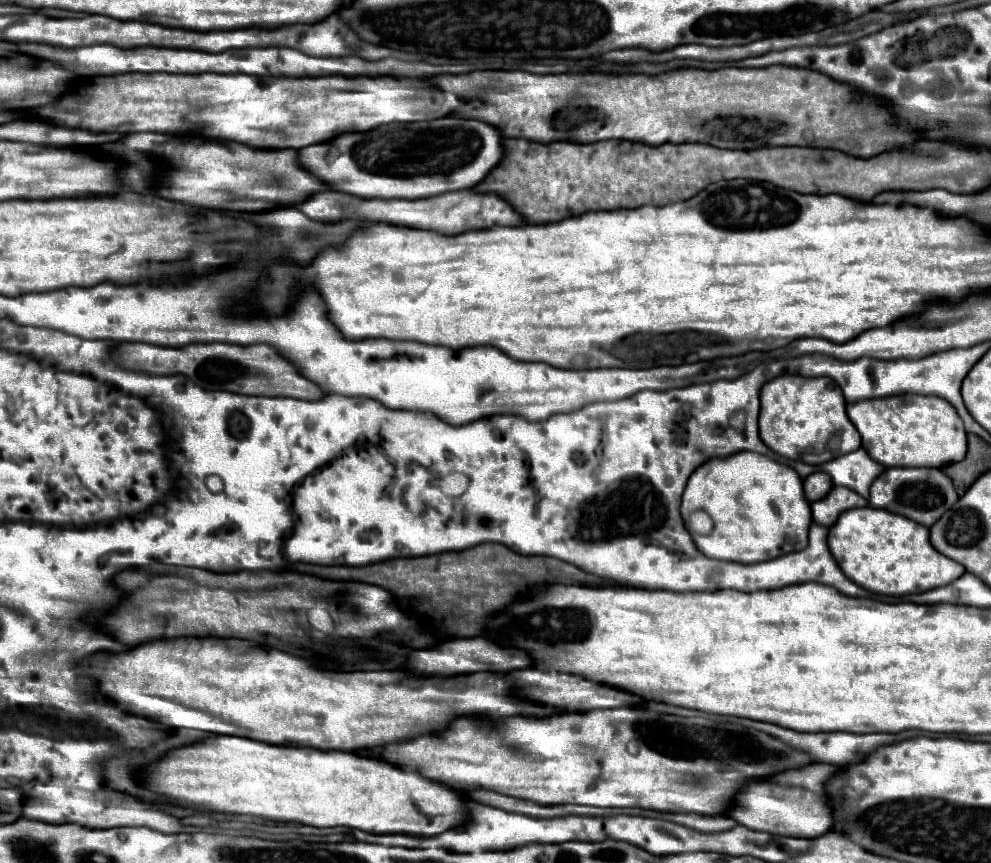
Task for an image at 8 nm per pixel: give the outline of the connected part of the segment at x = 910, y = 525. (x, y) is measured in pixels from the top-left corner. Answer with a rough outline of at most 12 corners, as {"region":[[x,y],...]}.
{"region":[[874,507],[844,511],[828,547],[878,595],[946,587],[966,571],[928,527]]}

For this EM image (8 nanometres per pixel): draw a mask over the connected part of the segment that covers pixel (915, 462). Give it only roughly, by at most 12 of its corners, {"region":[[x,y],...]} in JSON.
{"region":[[932,395],[848,405],[884,467],[966,457],[956,409]]}

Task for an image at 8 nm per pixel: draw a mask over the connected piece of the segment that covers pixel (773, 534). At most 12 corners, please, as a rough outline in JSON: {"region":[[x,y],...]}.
{"region":[[740,451],[698,467],[680,511],[706,557],[762,563],[800,551],[802,479]]}

